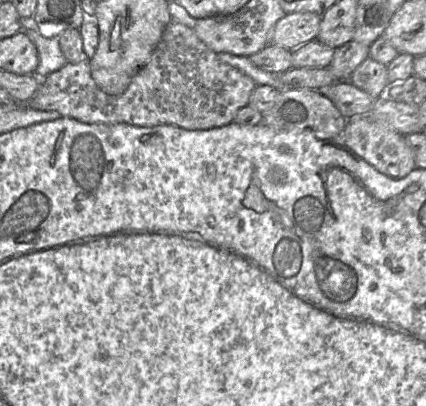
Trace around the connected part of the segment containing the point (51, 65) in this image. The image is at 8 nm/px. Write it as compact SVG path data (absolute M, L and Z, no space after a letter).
M23 19L20 31L27 34L38 50L39 64L35 75L39 79L59 70L68 62L60 49L58 37L46 38L42 36L31 22L26 22Z

